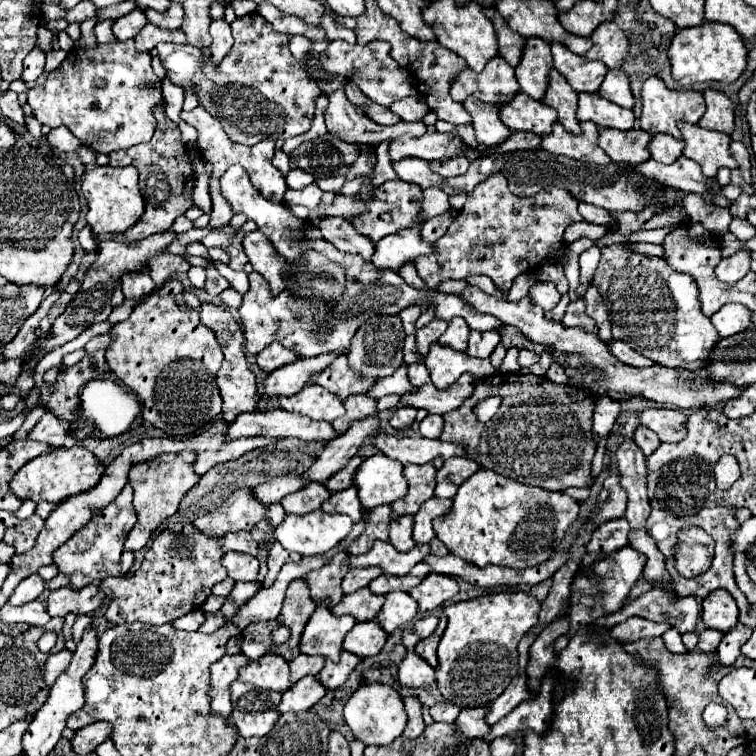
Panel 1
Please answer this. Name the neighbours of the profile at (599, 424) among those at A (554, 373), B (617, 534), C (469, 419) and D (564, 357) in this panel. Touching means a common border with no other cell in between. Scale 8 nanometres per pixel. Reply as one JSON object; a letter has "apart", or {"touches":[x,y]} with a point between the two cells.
{"A":"apart","B":"apart","C":{"touches":[592,422]},"D":{"touches":[607,396]}}

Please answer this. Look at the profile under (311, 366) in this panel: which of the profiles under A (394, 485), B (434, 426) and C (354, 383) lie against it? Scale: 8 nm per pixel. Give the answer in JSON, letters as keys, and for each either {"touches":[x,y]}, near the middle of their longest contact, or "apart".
{"A":"apart","B":"apart","C":{"touches":[323,369]}}

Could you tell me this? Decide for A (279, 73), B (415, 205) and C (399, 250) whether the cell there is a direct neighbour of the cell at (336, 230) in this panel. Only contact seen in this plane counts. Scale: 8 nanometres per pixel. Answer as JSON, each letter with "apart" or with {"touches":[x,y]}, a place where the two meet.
{"A":"apart","B":{"touches":[353,227]},"C":{"touches":[373,252]}}

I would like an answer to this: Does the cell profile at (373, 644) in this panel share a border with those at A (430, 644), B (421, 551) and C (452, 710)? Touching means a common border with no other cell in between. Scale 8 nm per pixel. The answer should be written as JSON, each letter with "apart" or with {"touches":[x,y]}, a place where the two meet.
{"A":"apart","B":"apart","C":"apart"}

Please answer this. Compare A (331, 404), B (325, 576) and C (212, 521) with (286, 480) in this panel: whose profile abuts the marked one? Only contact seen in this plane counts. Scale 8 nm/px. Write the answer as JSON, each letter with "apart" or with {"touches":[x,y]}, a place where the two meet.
{"A":"apart","B":"apart","C":{"touches":[258,498]}}

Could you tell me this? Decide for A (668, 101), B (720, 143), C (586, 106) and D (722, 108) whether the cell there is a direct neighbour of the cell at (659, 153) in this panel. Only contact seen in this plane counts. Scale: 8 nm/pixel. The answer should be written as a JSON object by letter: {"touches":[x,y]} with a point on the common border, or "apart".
{"A":{"touches":[667,134]},"B":{"touches":[684,145]},"C":"apart","D":"apart"}

